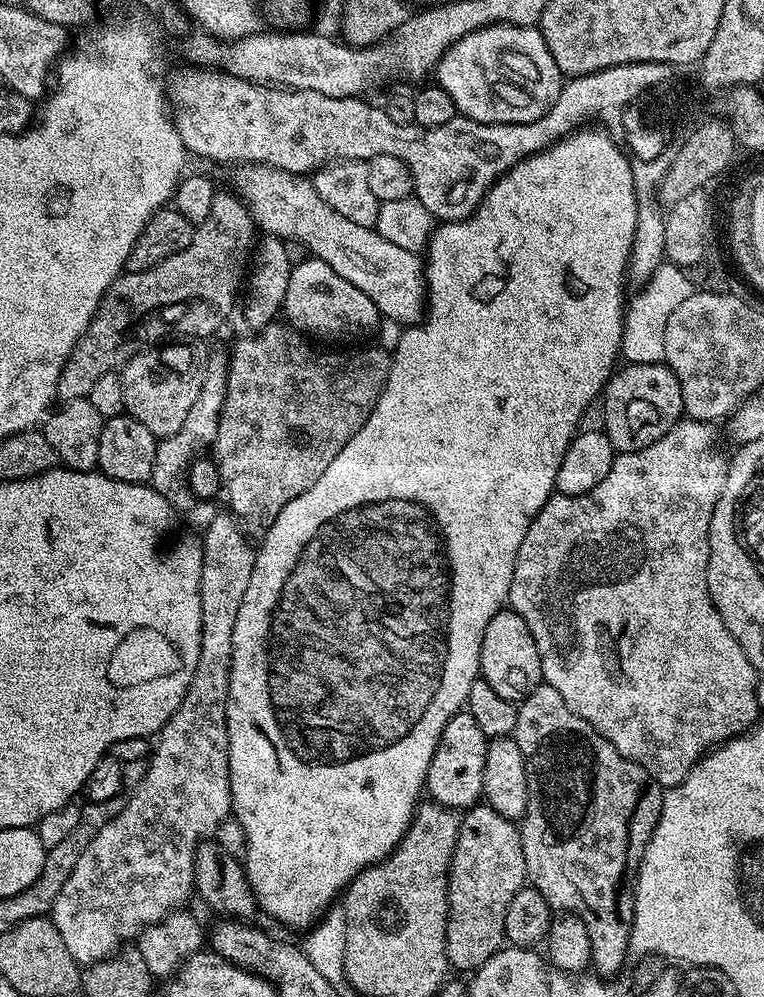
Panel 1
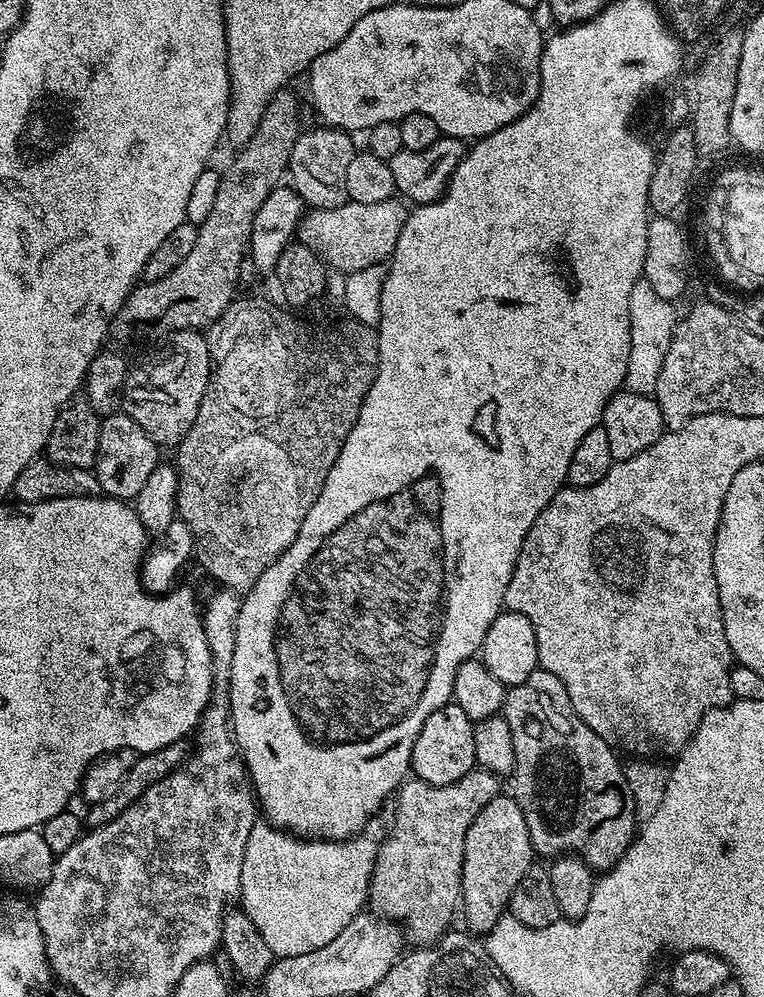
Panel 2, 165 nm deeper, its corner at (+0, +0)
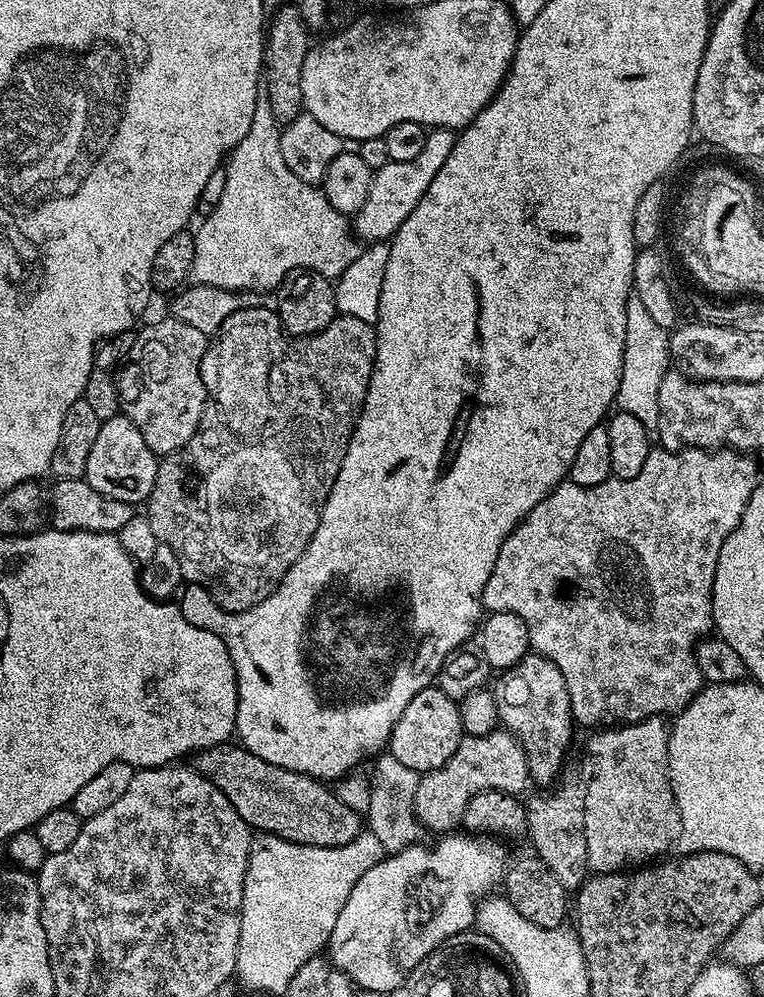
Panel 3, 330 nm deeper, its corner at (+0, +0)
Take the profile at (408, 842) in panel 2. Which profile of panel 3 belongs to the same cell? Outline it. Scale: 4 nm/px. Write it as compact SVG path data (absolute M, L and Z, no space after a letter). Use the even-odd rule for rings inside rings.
M497 730L485 736L465 736L450 756L450 762L420 776L412 810L425 829L433 828L436 834L451 834L463 825L470 798L483 792L505 792L519 797L520 792L529 791L531 784L526 750L522 750L511 732Z

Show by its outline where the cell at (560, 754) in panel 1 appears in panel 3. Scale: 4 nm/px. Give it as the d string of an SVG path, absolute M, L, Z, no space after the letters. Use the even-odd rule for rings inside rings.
M529 654L522 658L522 662L503 669L495 677L491 691L494 702L498 702L501 725L516 737L522 750L526 750L532 784L555 785L558 780L556 775L564 764L564 755L572 744L574 729L570 694L566 690L562 670L558 670L558 666L545 656Z

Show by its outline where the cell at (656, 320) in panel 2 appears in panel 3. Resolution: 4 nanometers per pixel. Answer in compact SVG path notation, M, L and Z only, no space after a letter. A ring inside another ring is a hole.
M635 294L626 302L626 346L622 358L622 378L614 401L619 411L634 414L642 426L655 430L658 426L658 386L662 378L670 371L670 353L668 351L669 329L658 326L654 317L646 311L646 306Z

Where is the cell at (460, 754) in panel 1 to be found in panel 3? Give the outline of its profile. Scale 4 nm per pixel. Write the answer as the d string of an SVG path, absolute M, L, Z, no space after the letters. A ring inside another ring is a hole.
M433 686L424 688L418 694L414 694L414 698L410 698L410 706L402 710L402 718L398 718L398 722L392 728L387 751L394 758L398 758L398 762L410 766L410 770L423 774L430 770L438 770L438 766L450 762L450 756L454 754L454 750L458 750L464 737L459 703L442 694L439 686Z

